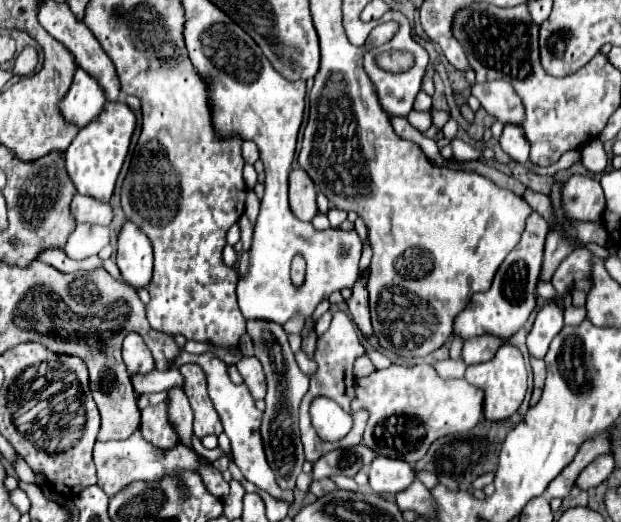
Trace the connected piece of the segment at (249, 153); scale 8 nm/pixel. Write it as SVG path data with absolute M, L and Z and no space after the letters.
M254 142L242 144L242 158L246 160L246 164L254 164L258 160L258 148L256 148Z

